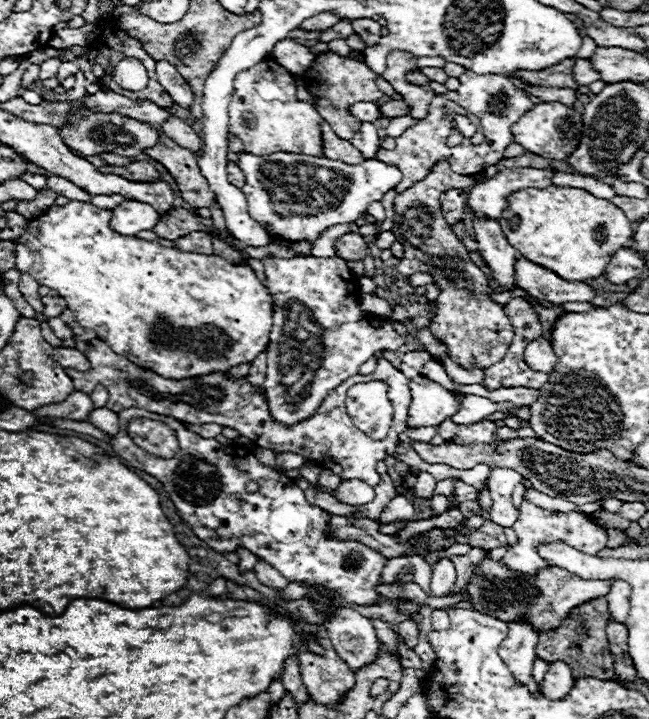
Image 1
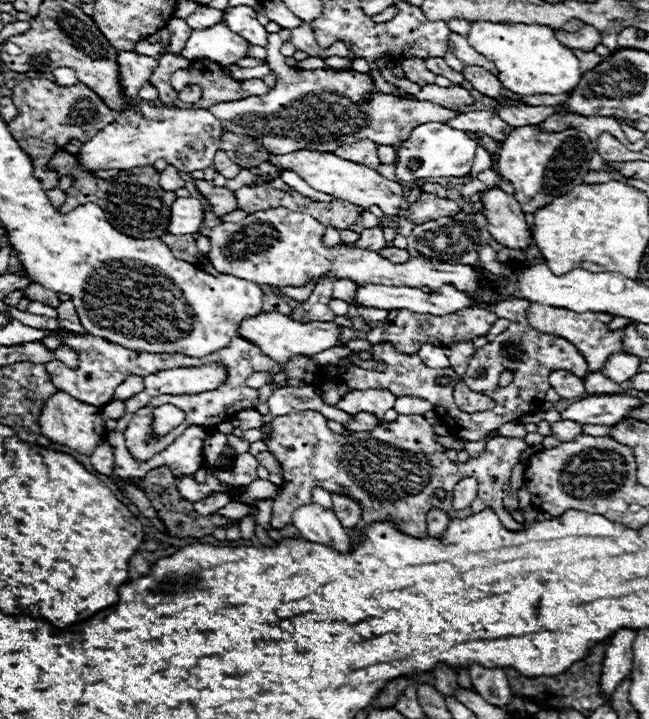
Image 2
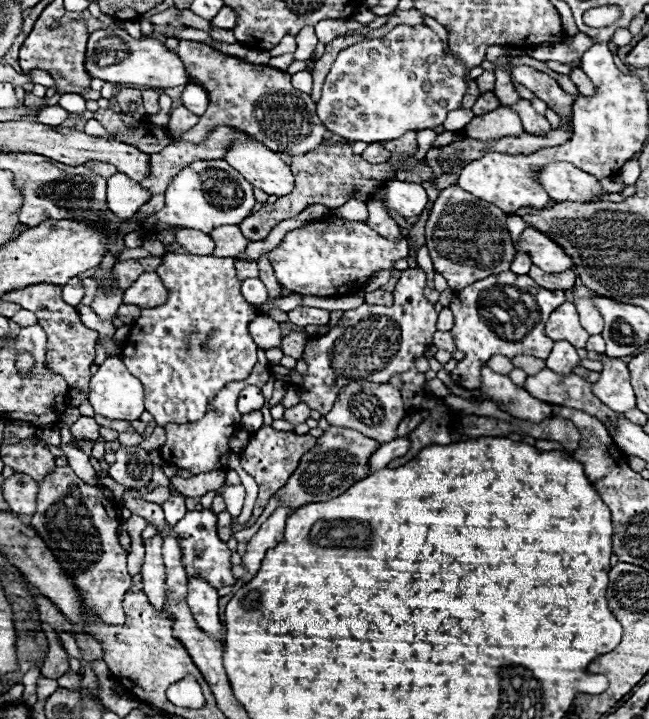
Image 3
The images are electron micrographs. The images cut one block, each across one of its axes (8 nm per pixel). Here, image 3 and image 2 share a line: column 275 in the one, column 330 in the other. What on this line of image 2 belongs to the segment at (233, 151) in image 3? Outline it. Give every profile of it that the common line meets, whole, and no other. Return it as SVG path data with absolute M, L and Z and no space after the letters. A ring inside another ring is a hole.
M298 150L298 152L290 152L284 156L278 154L270 154L268 162L276 168L284 168L284 170L292 170L296 172L306 184L310 184L314 190L330 194L338 200L346 200L350 204L368 208L372 204L380 206L384 214L388 216L398 216L400 214L400 202L404 200L402 196L402 186L396 184L394 180L388 180L384 176L380 176L376 170L344 160L332 152L316 152L316 150Z

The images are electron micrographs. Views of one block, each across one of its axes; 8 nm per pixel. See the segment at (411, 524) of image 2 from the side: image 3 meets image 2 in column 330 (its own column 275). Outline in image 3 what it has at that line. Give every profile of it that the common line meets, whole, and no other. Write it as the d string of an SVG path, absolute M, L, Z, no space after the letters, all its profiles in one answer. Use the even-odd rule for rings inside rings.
M264 426L264 428L260 428L258 432L254 432L254 436L250 438L246 450L240 452L240 464L242 464L242 468L258 482L260 494L258 494L258 500L256 500L252 518L250 518L248 522L240 524L238 530L240 530L240 528L246 528L246 526L250 526L250 524L256 522L256 518L258 518L258 516L262 514L262 510L266 508L270 496L272 496L274 492L278 492L278 490L288 482L288 478L292 476L292 472L298 468L300 456L302 456L304 452L308 452L314 444L316 444L316 438L310 436L310 434L300 436L300 434L294 434L294 432L278 432L278 430L272 430L270 426Z

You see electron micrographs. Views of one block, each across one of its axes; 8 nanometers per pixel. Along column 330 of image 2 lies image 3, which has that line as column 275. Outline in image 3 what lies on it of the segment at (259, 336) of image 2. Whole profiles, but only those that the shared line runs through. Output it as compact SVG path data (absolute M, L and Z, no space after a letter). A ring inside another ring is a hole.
M258 316L256 320L252 320L252 324L248 324L248 332L254 338L254 342L264 350L280 346L280 324L268 316Z

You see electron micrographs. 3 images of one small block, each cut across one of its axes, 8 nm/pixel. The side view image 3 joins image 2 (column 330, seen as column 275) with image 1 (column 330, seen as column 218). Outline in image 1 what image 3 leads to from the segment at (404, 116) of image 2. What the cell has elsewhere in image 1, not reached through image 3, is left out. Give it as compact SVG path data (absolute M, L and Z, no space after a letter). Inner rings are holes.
M326 52L326 54L316 56L316 60L308 68L308 72L304 72L302 84L308 88L308 92L312 96L312 104L322 114L322 118L344 140L350 140L362 124L354 114L350 114L350 106L360 102L360 100L376 102L384 96L376 86L376 72L374 70L370 70L362 60L358 60L354 56L342 58L334 52Z

